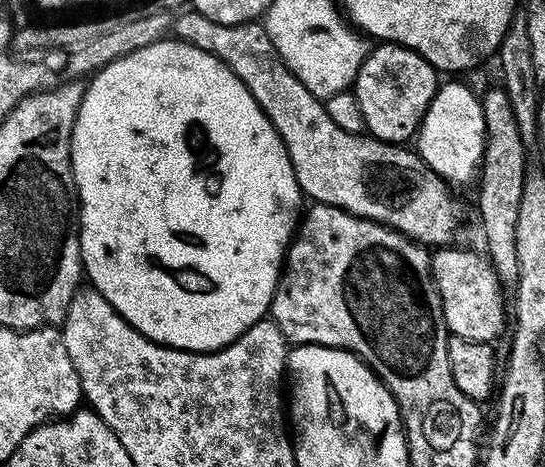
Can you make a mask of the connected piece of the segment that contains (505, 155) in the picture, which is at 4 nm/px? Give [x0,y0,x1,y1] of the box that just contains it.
[476,87,528,287]

